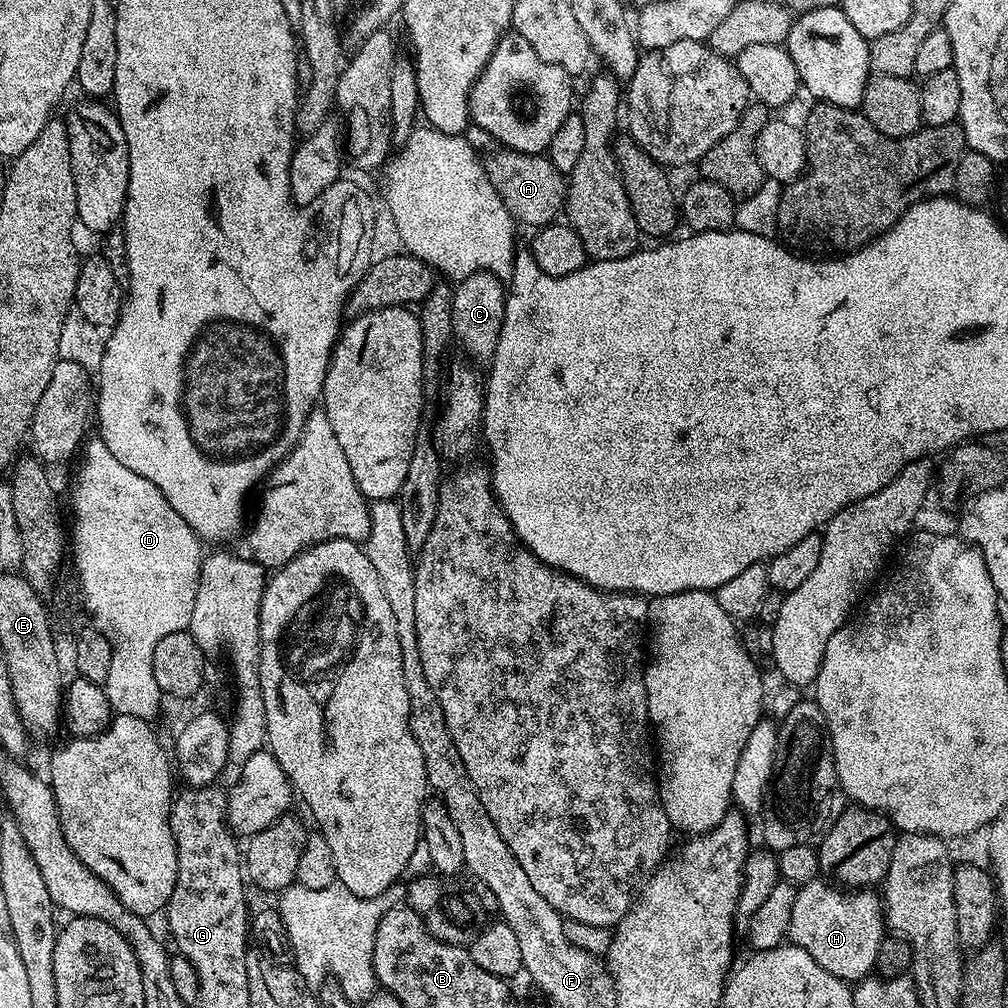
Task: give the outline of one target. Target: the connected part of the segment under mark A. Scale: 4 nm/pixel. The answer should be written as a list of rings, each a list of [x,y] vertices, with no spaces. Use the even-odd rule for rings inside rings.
[[[501,147],[492,157],[484,160],[484,169],[498,190],[498,198],[510,210],[513,220],[521,225],[529,224],[532,230],[539,230],[545,224],[551,224],[556,216],[565,211],[568,198],[568,181],[565,173],[559,172],[548,161],[547,155],[535,152],[515,152],[513,148]]]

